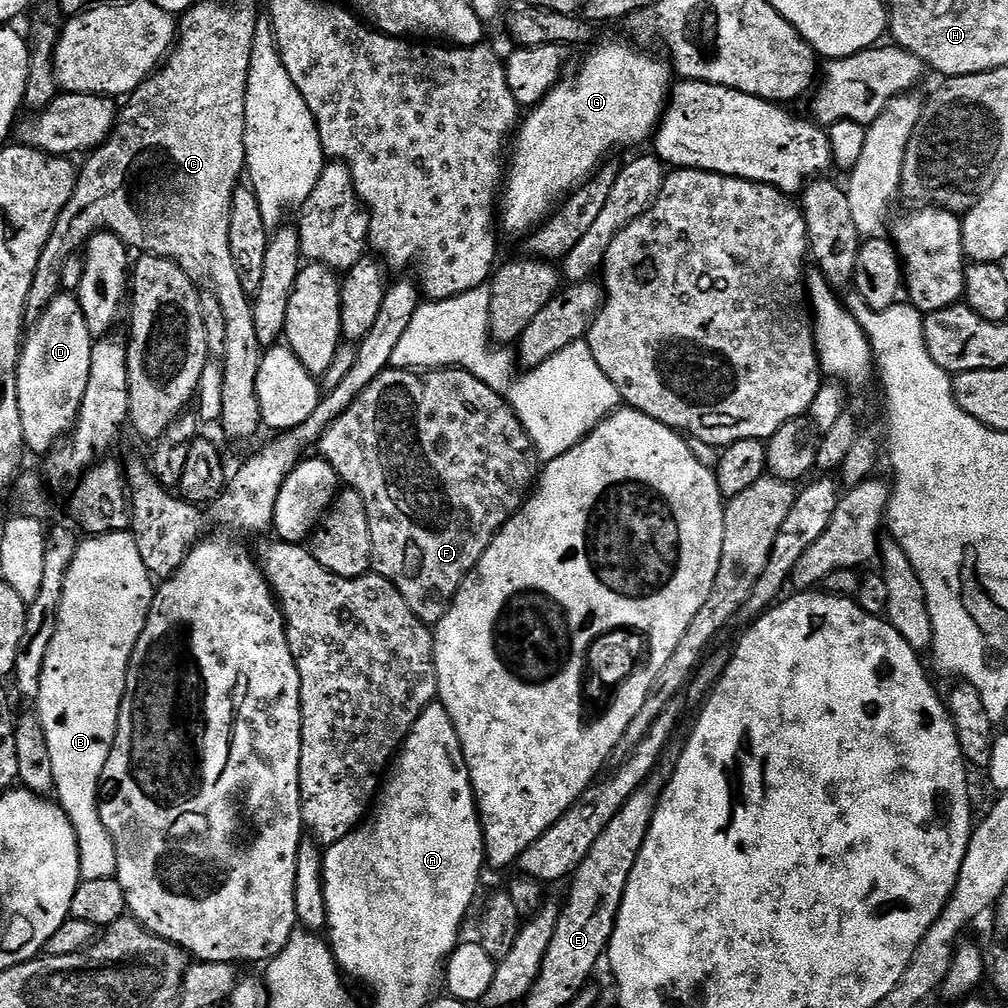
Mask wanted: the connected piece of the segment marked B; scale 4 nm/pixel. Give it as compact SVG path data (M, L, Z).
M131 531L88 536L77 543L70 570L66 574L66 586L62 590L54 638L50 642L50 650L46 650L46 662L42 666L42 686L34 701L34 712L39 716L40 725L46 734L50 766L54 766L55 799L70 818L78 838L81 880L113 878L116 874L116 847L106 826L102 826L100 821L100 779L118 730L128 663L148 621L153 595L154 577L146 570L142 554L138 554L138 546Z

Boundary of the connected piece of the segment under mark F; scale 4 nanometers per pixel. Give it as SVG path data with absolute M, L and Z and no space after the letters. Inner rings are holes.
M389 366L385 372L378 374L366 386L366 390L362 390L362 394L354 398L352 405L320 435L319 448L319 459L324 460L335 470L341 485L347 486L364 499L372 543L372 568L375 575L391 582L402 594L402 598L406 598L406 606L410 606L410 610L414 610L417 618L429 626L434 626L450 610L462 582L476 568L476 563L482 558L482 554L486 554L490 542L500 533L500 527L528 499L542 471L542 458L536 453L532 439L526 434L512 405L499 391L491 389L490 386L486 386L486 382L468 373L466 369L458 367L413 370Z

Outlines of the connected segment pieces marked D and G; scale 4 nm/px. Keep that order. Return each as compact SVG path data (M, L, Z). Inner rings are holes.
M72 294L53 298L31 328L20 350L20 365L16 367L18 410L22 414L27 451L46 454L76 422L86 382L90 382L94 337L86 326L79 299Z
M608 40L605 44L598 44L587 49L588 57L581 62L580 69L573 76L568 74L557 81L542 100L530 108L515 129L510 144L510 163L502 184L502 199L498 204L499 223L503 231L505 228L512 236L523 237L533 228L540 227L561 201L592 179L602 161L608 158L603 156L610 155L615 148L632 148L642 143L647 136L649 139L655 133L659 125L674 80L671 67L663 59L660 61L656 56L639 52L644 50L631 43Z

